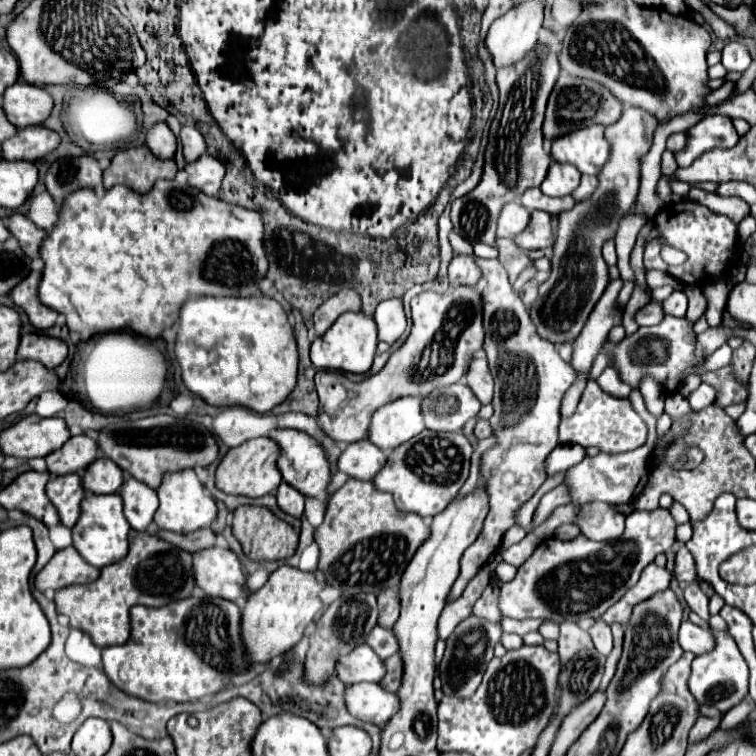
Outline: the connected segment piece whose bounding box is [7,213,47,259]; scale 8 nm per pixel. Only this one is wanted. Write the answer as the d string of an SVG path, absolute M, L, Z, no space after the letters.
M13 213L9 217L7 223L9 233L21 243L21 249L25 251L25 255L29 255L31 259L39 257L39 245L43 241L43 237L47 235L43 229L39 229L37 225L33 225L25 215L21 213Z

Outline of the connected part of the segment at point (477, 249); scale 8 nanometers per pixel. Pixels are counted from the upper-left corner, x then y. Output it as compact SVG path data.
M480 241L473 244L474 254L479 258L496 258L498 256L498 251L496 248L486 245Z

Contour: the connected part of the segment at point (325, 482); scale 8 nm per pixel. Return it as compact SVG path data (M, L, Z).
M275 429L273 433L269 433L269 437L275 439L281 447L277 467L283 475L283 479L289 485L293 485L297 491L301 491L305 497L327 501L327 497L329 497L327 491L329 491L329 485L331 485L333 473L331 473L331 463L327 459L325 447L317 439L307 435L305 431L297 431L297 429Z

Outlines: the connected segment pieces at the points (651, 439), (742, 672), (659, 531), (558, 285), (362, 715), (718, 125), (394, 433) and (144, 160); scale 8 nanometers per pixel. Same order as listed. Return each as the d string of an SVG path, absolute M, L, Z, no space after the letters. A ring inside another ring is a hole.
M633 389L629 399L631 399L633 409L643 417L643 421L649 427L649 437L647 437L645 445L639 447L639 449L627 451L627 453L617 453L617 455L597 453L595 457L585 457L581 463L567 469L563 483L569 489L569 495L571 495L573 503L585 505L585 503L591 503L591 501L605 501L605 503L621 505L621 503L631 503L637 497L637 493L643 491L643 487L647 483L647 475L649 475L647 457L651 455L651 449L655 447L655 439L657 439L657 419L655 419L655 415L651 415L647 411L643 395L641 395L639 389Z
M690 612L689 620L703 629L709 629L715 637L715 649L705 653L705 655L697 655L693 661L693 673L689 677L689 691L695 697L697 705L715 705L721 713L729 711L731 707L735 707L745 695L747 695L747 685L749 685L749 669L747 663L735 643L735 639L727 633L727 631L715 631L709 627L707 621L703 621L697 614Z
M655 509L655 511L633 511L627 515L625 533L621 541L593 541L585 535L575 537L573 541L559 541L547 539L541 543L535 553L517 569L513 581L503 583L499 589L499 611L503 617L511 619L549 619L555 623L571 619L571 613L577 617L601 617L617 599L625 595L637 581L645 565L649 565L655 555L667 551L675 545L675 519L669 509ZM577 583L585 583L587 589L581 589Z
M623 107L621 119L605 129L605 137L611 143L611 157L597 175L599 187L591 199L581 201L573 209L559 215L551 277L539 287L537 303L531 307L533 323L539 335L555 345L573 341L581 333L589 313L609 283L607 265L601 257L601 245L617 233L623 211L627 211L637 199L639 157L649 151L657 123L657 117L641 111L641 107Z
M379 683L349 685L345 689L345 703L351 715L379 727L385 727L399 711L397 693L385 691Z
M703 117L695 127L687 131L687 147L685 151L675 155L675 161L679 167L693 165L695 159L699 159L705 151L711 151L713 147L729 149L739 141L739 135L731 123L729 117Z
M401 397L375 411L369 425L369 439L389 451L419 435L425 429L421 417L421 397Z
M137 145L119 151L109 169L103 173L105 189L113 185L127 185L139 193L147 193L157 179L173 179L177 165L173 159L157 159L149 147Z

